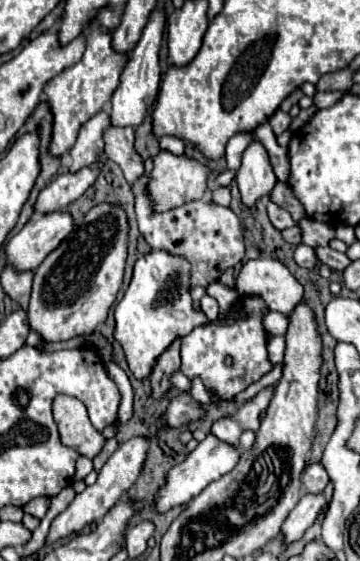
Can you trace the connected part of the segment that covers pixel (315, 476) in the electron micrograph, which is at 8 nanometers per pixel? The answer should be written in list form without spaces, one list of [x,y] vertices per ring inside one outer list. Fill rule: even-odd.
[[[311,463],[301,473],[301,485],[307,493],[323,493],[329,483],[329,475],[325,473],[325,467],[319,463]]]

